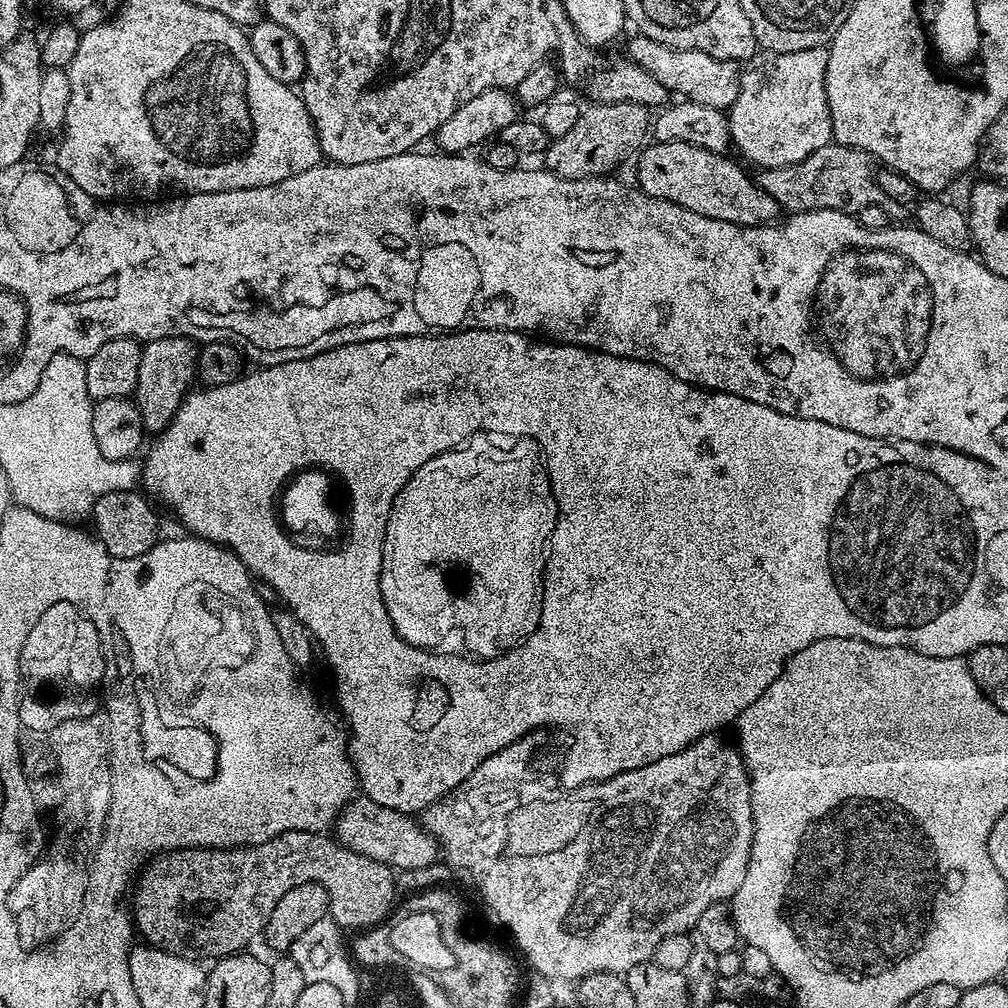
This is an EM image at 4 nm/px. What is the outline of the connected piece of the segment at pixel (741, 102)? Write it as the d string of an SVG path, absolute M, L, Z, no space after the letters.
M811 48L778 52L764 59L768 60L748 66L753 68L743 69L740 93L727 113L734 148L750 163L757 164L760 170L798 164L832 140L832 123L824 85L827 51Z

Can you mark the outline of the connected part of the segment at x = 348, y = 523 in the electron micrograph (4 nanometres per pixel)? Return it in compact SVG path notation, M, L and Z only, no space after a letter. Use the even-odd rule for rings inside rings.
M300 464L300 468L292 468L292 472L276 484L276 492L272 492L272 520L276 520L276 532L280 532L296 552L304 552L304 556L344 556L344 552L352 548L352 540L356 540L356 496L352 496L352 484L348 484L344 472L332 468L332 464Z

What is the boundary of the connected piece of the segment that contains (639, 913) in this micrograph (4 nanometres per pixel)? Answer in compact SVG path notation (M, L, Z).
M536 734L523 736L518 742L498 750L498 754L486 758L486 762L482 762L478 770L470 774L470 778L466 778L453 792L447 792L422 813L422 827L436 841L443 859L445 856L454 867L468 871L468 876L472 879L473 886L480 891L489 914L512 935L517 950L528 959L529 969L533 973L552 981L569 982L579 982L583 976L599 972L627 974L634 966L651 961L658 942L663 942L674 934L691 933L696 927L698 917L709 906L731 901L738 886L742 886L742 878L746 878L754 834L752 791L739 747L731 743L728 745L720 734L703 736L686 750L670 754L666 758L658 758L658 762L650 762L650 766L626 770L614 778L601 780L599 784L585 784L583 788L565 790L555 783L552 785L550 781L543 780L536 773L532 759L540 752L538 737Z

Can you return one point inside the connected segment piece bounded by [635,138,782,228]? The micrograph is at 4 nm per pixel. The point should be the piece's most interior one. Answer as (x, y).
(697, 179)

